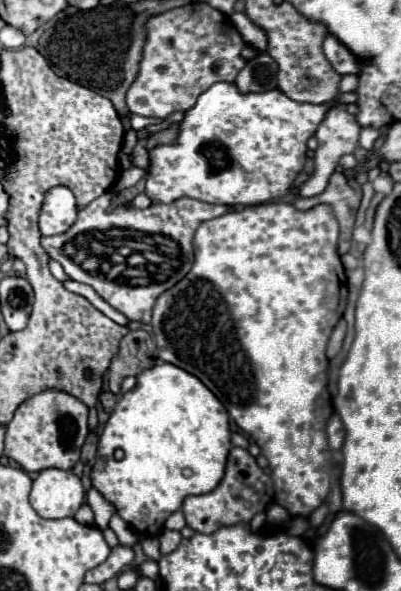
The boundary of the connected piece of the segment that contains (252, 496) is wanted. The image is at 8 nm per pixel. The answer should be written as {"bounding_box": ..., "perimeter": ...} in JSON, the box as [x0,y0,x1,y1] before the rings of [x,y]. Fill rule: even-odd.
{"bounding_box":[182,447,274,533],"perimeter":[[[232,447],[228,455],[226,473],[220,485],[212,493],[186,497],[182,505],[182,513],[186,517],[186,525],[192,527],[196,533],[214,533],[226,525],[250,523],[250,519],[256,513],[264,511],[264,507],[272,501],[272,497],[274,497],[272,479],[258,467],[256,459],[246,449]]]}

